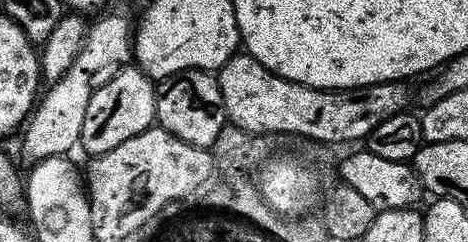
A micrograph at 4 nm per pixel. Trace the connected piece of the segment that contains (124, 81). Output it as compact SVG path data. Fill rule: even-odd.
M138 67L118 71L105 85L97 85L86 107L86 120L82 123L79 148L97 157L113 147L134 139L142 131L153 128L156 119L156 85Z

